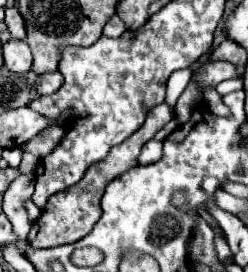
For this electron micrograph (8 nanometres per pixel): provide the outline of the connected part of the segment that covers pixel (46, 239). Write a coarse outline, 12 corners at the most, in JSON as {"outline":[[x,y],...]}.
{"outline":[[167,103],[143,127],[49,197],[33,223],[35,249],[69,245],[91,233],[109,181],[137,165],[143,145],[171,121]]}

